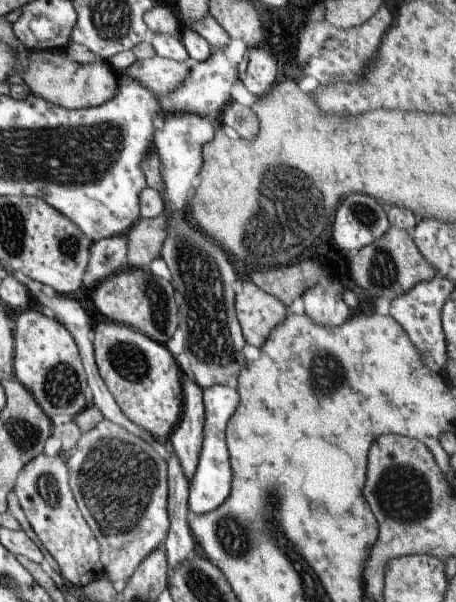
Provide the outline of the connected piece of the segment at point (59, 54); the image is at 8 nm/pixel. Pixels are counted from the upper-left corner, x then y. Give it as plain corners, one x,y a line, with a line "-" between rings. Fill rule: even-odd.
49,50
31,51
26,62
22,78
30,86
31,92
64,108
74,110
97,107
116,94
116,72
108,62
96,61
83,65
66,58
62,51

